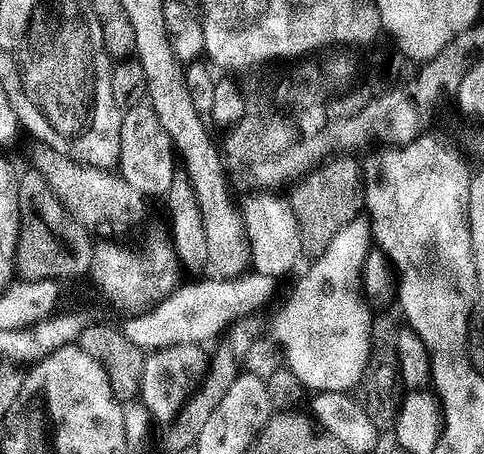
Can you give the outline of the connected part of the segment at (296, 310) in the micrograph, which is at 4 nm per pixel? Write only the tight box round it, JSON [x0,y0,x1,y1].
[270,221,374,392]

